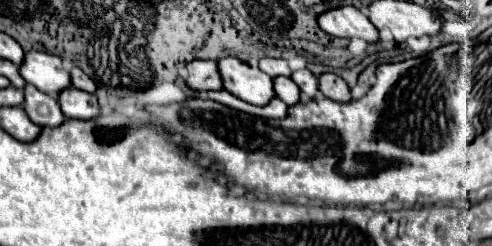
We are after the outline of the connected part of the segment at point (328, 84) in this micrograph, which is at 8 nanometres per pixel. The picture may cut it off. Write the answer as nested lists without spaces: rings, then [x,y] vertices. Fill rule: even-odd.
[[[324,73],[318,77],[320,81],[320,91],[324,93],[324,97],[332,99],[332,101],[350,101],[350,89],[346,85],[346,81],[334,73]]]

